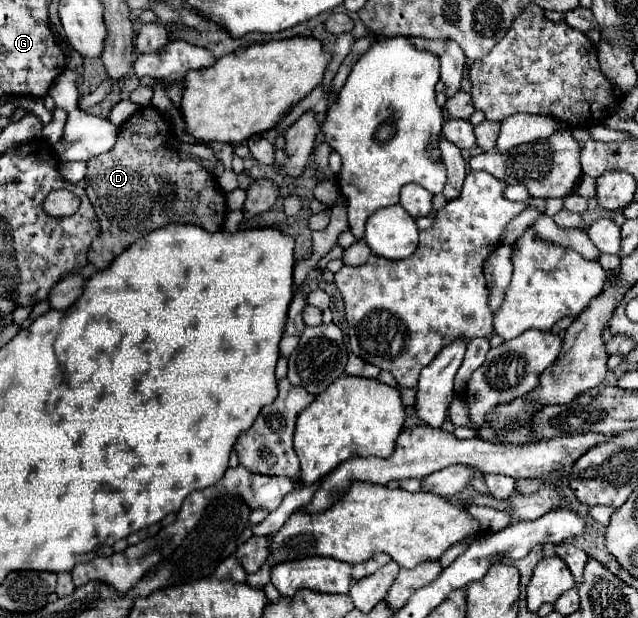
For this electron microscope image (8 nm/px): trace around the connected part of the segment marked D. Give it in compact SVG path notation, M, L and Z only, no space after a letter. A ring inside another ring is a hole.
M141 107L121 125L113 149L87 161L85 193L101 223L101 231L93 239L87 257L97 269L105 269L131 243L163 225L191 223L211 233L223 227L227 213L225 191L219 185L215 191L215 179L199 167L197 159L179 159L179 155L167 147L167 127L169 123L159 109ZM165 181L175 185L177 199L171 205L165 205L159 195L161 183Z

